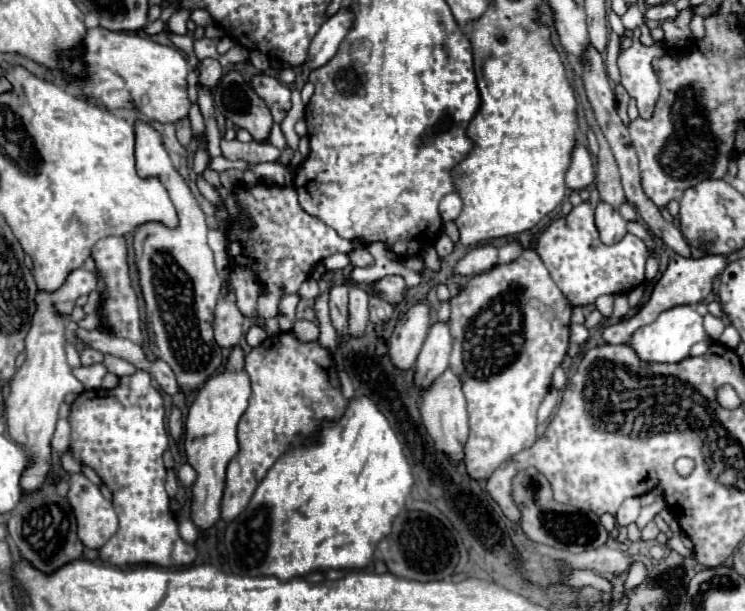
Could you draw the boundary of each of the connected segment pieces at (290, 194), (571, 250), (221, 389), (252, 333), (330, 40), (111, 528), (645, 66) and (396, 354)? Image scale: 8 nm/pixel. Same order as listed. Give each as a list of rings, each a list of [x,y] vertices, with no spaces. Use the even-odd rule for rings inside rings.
[[[257,184],[255,188],[241,186],[237,190],[237,198],[243,206],[245,216],[255,222],[253,230],[243,230],[239,224],[231,224],[229,238],[229,256],[233,264],[241,264],[241,254],[251,256],[257,264],[257,278],[265,284],[265,294],[259,296],[259,316],[275,318],[279,308],[279,298],[285,292],[297,292],[299,286],[307,280],[313,266],[323,258],[337,252],[351,252],[353,246],[349,240],[343,240],[333,228],[327,228],[319,218],[303,212],[295,188],[273,188],[265,184]]]
[[[581,202],[565,218],[555,220],[539,236],[535,250],[539,252],[543,264],[547,266],[559,290],[569,298],[573,306],[593,304],[601,294],[629,292],[631,288],[639,286],[645,280],[645,260],[647,260],[645,242],[633,234],[627,234],[625,242],[605,246],[599,240],[593,222],[593,206],[589,202]]]
[[[233,348],[227,372],[209,378],[197,392],[185,422],[185,456],[187,464],[197,472],[197,480],[191,488],[191,520],[197,530],[209,530],[221,518],[221,498],[225,490],[225,470],[231,458],[239,452],[237,444],[237,424],[247,410],[247,400],[251,396],[249,378],[243,372],[243,350]]]
[[[253,326],[253,328],[245,334],[245,340],[247,340],[247,344],[249,344],[251,348],[257,348],[265,338],[267,338],[267,332],[265,332],[263,328],[259,328],[259,326]]]
[[[341,8],[333,18],[329,18],[311,40],[305,68],[315,70],[327,64],[335,56],[341,40],[351,28],[351,22],[353,22],[353,12],[349,8]]]
[[[71,474],[69,504],[77,518],[77,534],[83,546],[101,548],[117,532],[117,514],[113,504],[83,474]]]
[[[633,40],[627,50],[619,52],[617,66],[621,70],[621,84],[637,102],[641,118],[651,118],[659,100],[659,74],[653,68],[653,60],[665,56],[665,44],[655,42],[645,46],[641,40]]]
[[[415,304],[397,322],[389,338],[389,358],[395,368],[411,370],[429,332],[429,308]]]

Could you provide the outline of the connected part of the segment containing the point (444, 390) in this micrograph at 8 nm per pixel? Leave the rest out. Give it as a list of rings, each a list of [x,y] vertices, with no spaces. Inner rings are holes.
[[[445,370],[435,382],[431,388],[427,388],[423,394],[421,394],[421,404],[419,404],[419,410],[421,410],[421,418],[423,418],[423,424],[429,432],[429,436],[433,438],[433,444],[435,448],[439,448],[441,452],[447,452],[447,456],[451,456],[451,462],[453,464],[459,464],[463,462],[463,448],[467,444],[467,436],[469,436],[469,420],[467,420],[467,406],[465,406],[465,396],[461,392],[461,380],[451,372],[451,370]]]

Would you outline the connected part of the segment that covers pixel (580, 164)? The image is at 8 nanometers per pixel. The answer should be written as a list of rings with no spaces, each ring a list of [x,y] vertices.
[[[575,144],[573,154],[571,154],[571,164],[565,174],[565,182],[571,190],[581,190],[591,186],[595,180],[595,170],[593,170],[593,160],[585,144]]]

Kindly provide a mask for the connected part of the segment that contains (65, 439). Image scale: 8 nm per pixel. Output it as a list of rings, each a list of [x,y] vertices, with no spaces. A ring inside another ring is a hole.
[[[59,420],[57,422],[57,428],[55,428],[55,436],[51,440],[51,446],[53,446],[53,450],[59,456],[63,456],[63,452],[67,450],[67,446],[69,446],[69,422],[67,420]]]

